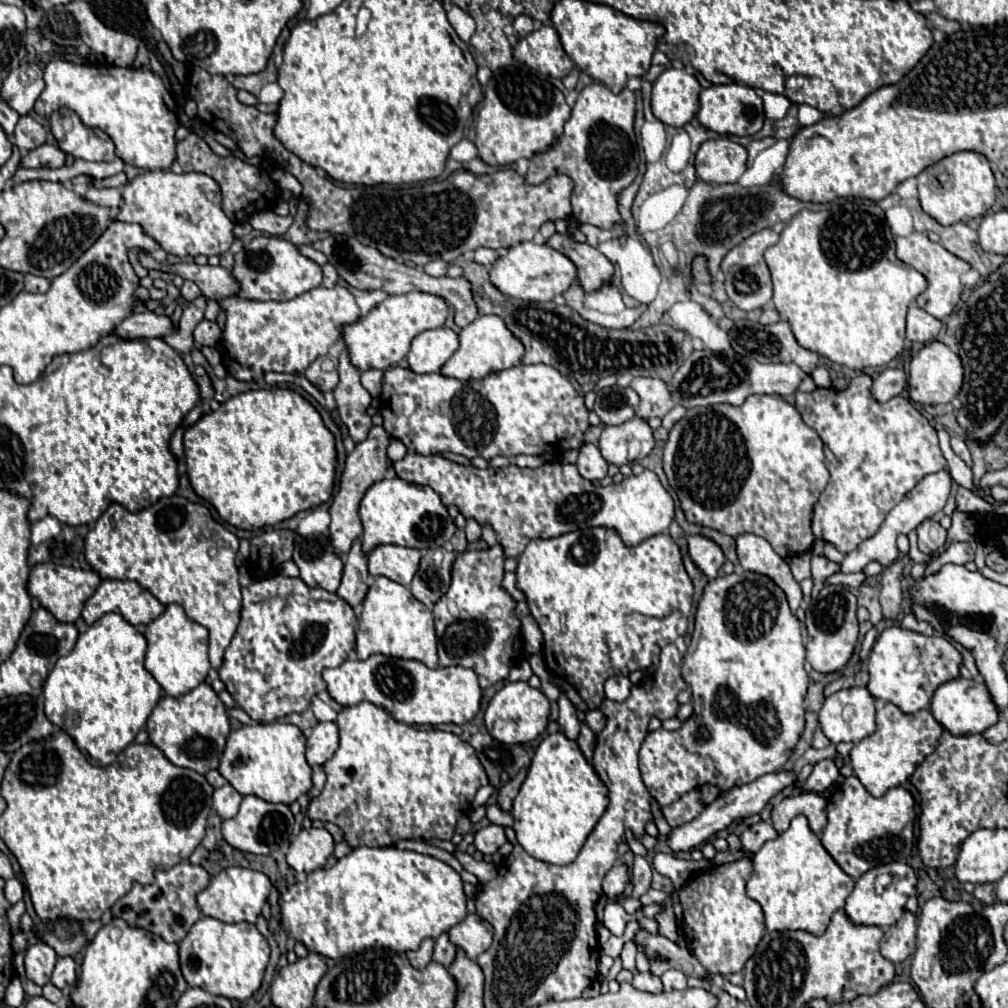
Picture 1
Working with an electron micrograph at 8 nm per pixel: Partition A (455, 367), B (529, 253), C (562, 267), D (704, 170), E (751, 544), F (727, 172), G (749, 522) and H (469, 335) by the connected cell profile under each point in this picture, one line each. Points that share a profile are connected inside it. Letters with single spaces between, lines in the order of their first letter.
A H
B C
D F
E
G

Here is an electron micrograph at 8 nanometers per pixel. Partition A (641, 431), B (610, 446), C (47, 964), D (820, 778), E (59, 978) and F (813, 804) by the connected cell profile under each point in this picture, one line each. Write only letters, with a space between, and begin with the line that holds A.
A B
C
D
E
F

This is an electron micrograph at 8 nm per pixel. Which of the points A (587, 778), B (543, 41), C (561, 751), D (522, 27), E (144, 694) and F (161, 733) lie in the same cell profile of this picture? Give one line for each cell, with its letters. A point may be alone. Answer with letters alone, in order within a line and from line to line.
A C
B
D
E
F

